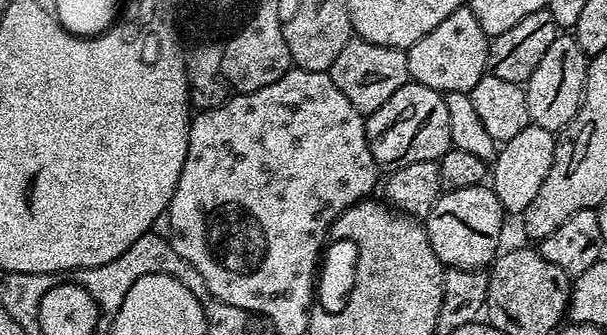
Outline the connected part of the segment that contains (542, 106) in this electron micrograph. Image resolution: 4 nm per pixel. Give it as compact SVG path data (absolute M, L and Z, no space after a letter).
M557 34L550 49L546 49L542 61L538 61L538 69L534 69L534 73L528 78L524 87L531 126L559 133L576 116L584 96L589 58L582 45L578 45L575 34Z

